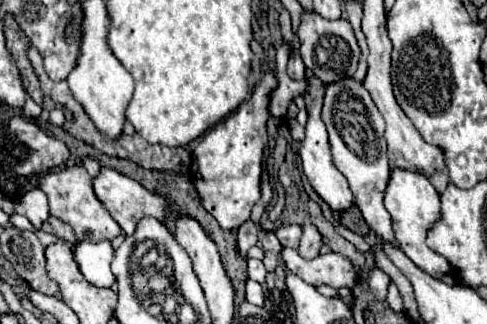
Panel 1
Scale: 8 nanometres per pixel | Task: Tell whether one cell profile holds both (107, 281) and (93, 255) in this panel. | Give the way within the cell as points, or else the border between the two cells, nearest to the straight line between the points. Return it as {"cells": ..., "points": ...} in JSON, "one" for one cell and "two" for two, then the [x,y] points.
{"cells":"one","points":[[95,268]]}

